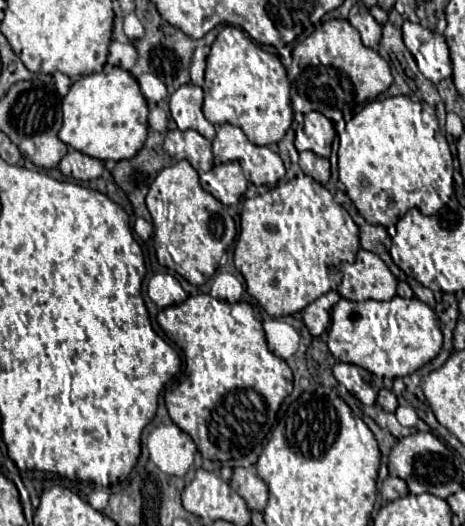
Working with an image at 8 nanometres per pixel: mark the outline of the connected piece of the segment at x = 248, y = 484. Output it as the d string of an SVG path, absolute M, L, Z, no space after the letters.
M234 468L230 486L244 498L250 510L264 510L268 502L268 486L250 468Z

